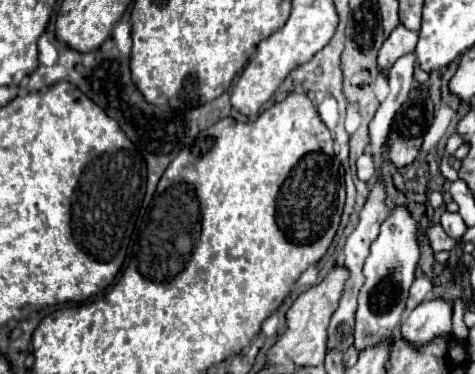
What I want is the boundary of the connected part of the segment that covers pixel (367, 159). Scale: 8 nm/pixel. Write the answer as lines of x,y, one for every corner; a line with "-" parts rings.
364,153
358,159
356,167
358,167
358,179
362,179
362,181
370,181
374,177
374,173
376,173
376,167
372,163
372,155
370,153

